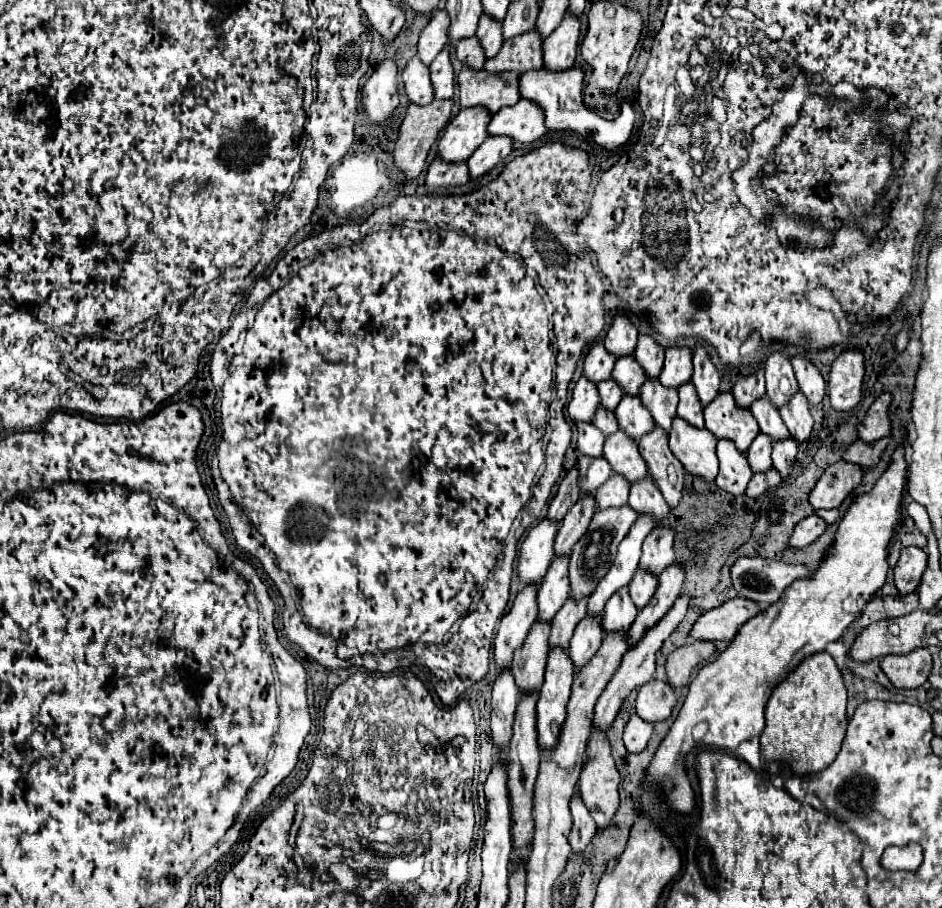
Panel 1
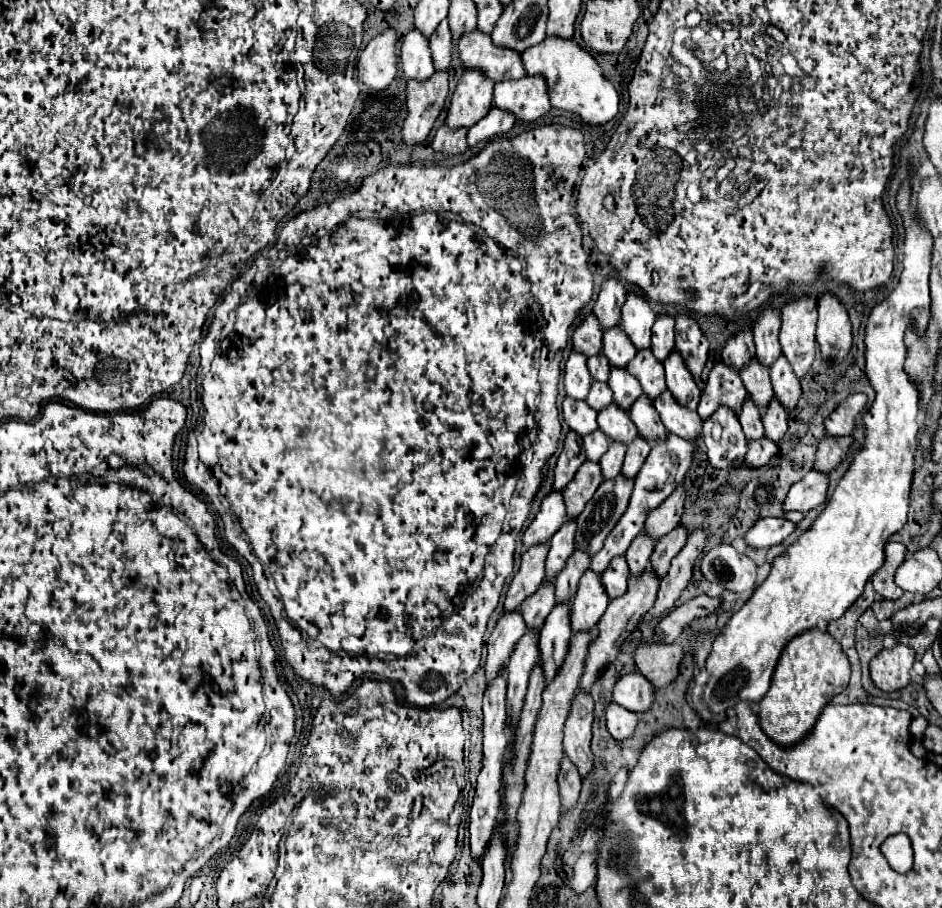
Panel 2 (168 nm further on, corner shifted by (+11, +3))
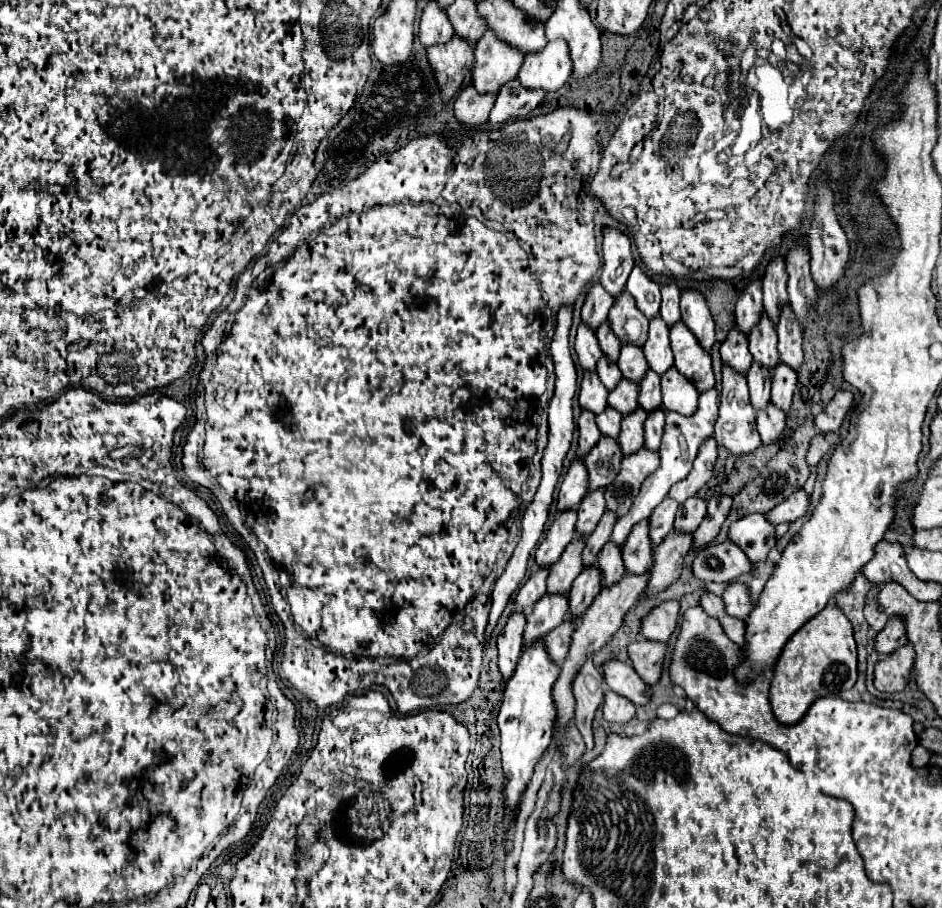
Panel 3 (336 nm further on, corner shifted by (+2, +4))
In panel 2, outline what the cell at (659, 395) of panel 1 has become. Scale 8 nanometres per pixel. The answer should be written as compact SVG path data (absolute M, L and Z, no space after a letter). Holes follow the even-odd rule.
M650 349L638 351L636 357L630 361L630 367L626 367L626 369L630 371L630 375L634 375L640 381L640 385L650 401L658 399L666 391L664 367L658 361L654 361L654 355Z

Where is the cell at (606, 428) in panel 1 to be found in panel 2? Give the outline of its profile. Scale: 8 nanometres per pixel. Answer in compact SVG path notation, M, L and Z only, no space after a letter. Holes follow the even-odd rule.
M592 383L590 395L586 397L586 403L594 409L594 411L602 411L612 403L612 395L610 395L610 387L606 383Z

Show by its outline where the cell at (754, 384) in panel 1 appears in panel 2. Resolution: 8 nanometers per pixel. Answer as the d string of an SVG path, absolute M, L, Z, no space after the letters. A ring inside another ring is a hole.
M744 329L726 343L726 347L722 351L722 361L724 361L724 365L728 365L740 373L754 359L754 353L756 353L756 347L752 341L752 331Z

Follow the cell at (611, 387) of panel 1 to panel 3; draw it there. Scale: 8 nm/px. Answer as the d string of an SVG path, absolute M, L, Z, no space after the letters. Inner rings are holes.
M605 320L597 328L597 338L599 338L599 346L601 346L603 354L607 354L611 360L617 360L619 358L619 350L621 350L621 340L613 334L609 320Z

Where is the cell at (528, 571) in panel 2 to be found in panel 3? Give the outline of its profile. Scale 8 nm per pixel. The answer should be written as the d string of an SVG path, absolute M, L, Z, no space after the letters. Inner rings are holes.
M569 508L557 514L555 522L551 524L543 542L537 548L535 560L539 566L551 566L559 560L559 556L575 536L575 522L577 522L577 508Z

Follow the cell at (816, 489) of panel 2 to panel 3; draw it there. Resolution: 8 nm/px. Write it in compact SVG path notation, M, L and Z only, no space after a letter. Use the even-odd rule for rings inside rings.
M797 490L787 500L783 500L779 506L765 512L765 518L773 526L777 526L781 522L795 522L797 518L803 518L803 514L807 512L807 506L809 506L809 496L803 490Z

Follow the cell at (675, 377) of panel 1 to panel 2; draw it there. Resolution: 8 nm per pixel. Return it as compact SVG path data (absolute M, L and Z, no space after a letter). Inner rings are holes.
M662 315L654 323L652 353L662 363L670 357L670 351L674 351L674 317Z

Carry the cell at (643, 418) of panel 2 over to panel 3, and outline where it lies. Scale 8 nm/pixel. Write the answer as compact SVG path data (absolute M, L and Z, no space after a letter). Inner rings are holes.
M647 370L643 380L639 382L639 404L651 412L661 406L661 390L659 390L659 374L655 370Z

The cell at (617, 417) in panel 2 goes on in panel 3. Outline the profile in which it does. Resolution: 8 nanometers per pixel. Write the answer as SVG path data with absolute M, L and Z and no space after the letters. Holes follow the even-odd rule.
M623 378L615 390L609 392L609 406L615 406L623 416L635 410L637 406L637 396L639 396L639 386L635 382Z

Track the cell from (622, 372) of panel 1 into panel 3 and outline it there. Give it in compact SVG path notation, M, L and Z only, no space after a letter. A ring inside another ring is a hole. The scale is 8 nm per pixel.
M627 290L615 296L615 304L609 310L609 320L611 328L615 330L623 344L635 342L637 346L643 346L643 342L647 340L649 320L645 318L645 314L641 314L641 310L637 308L631 294L627 294Z

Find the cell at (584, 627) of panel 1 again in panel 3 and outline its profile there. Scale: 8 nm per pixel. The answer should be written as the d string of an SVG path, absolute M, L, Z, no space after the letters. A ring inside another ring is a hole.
M607 542L599 552L597 566L603 570L603 586L609 586L611 582L619 582L619 578L625 574L621 546Z

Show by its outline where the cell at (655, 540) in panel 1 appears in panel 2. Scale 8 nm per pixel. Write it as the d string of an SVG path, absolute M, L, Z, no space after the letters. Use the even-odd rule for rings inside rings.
M678 487L660 507L650 511L646 519L644 531L658 543L664 535L668 535L674 527L678 527L682 517L682 487Z

